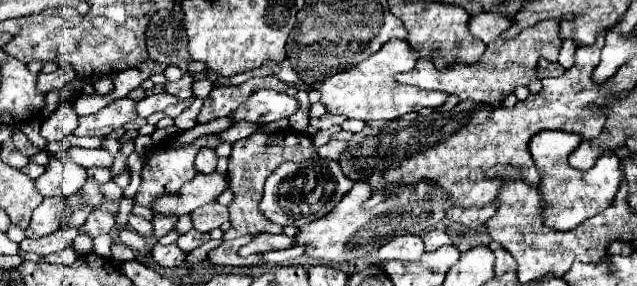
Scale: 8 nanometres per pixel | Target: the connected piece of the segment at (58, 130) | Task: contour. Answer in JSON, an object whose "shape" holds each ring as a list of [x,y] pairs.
{"shape":[[[66,99],[60,107],[42,123],[40,135],[46,141],[62,141],[78,127],[78,115],[74,111],[74,101]]]}

